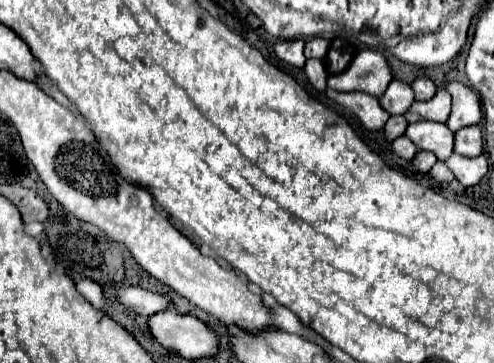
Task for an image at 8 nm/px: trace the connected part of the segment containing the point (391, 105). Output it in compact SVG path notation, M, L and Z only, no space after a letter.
M393 80L389 84L389 88L385 90L385 94L379 98L379 102L393 116L395 114L405 114L409 110L409 106L415 102L415 94L411 92L409 84L405 84L401 80Z

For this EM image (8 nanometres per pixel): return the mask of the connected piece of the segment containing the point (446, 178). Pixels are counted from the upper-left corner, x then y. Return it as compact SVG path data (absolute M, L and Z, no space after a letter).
M437 162L433 168L431 168L431 172L429 172L431 176L433 176L433 180L437 180L439 184L447 184L447 182L451 182L451 180L455 180L455 174L447 168L447 164L445 162Z

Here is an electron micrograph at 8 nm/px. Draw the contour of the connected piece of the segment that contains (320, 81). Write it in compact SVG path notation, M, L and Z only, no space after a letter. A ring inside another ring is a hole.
M307 60L305 74L307 74L309 82L313 84L313 88L317 88L319 92L327 90L327 72L325 72L321 60Z

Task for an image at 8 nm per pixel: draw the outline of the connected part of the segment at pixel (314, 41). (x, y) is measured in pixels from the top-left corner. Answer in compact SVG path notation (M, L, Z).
M311 38L305 44L305 58L325 58L327 50L329 50L327 38Z

